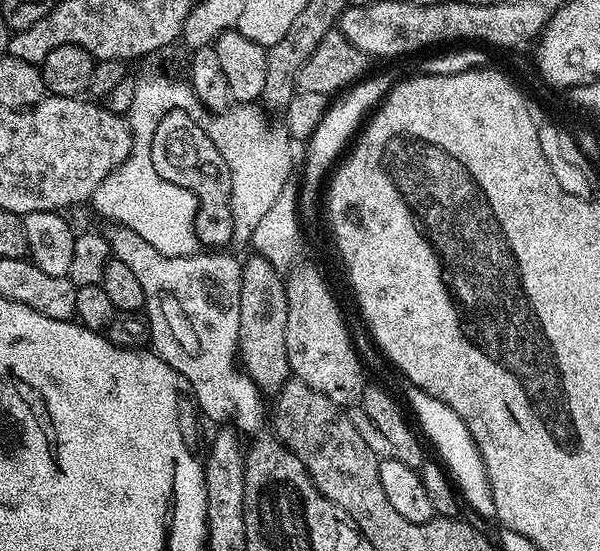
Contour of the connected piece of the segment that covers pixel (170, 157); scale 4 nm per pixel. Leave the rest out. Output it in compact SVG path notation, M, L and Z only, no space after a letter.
M174 108L160 120L152 138L152 166L166 182L188 190L198 200L194 233L199 245L224 246L234 237L231 174L223 155L197 119L184 108Z

